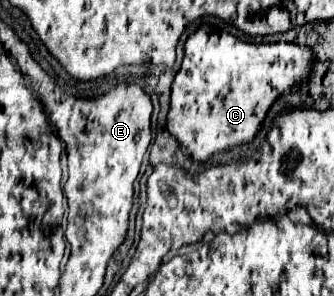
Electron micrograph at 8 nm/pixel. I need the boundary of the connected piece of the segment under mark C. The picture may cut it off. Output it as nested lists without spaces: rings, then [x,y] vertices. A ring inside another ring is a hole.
[[[201,23],[199,29],[195,33],[191,33],[185,41],[185,55],[183,55],[183,61],[181,61],[181,67],[179,71],[175,73],[173,77],[173,83],[171,83],[171,109],[169,109],[169,115],[167,115],[167,129],[171,131],[171,135],[179,141],[179,145],[199,163],[205,163],[209,161],[215,153],[221,153],[221,151],[227,151],[227,149],[233,149],[233,147],[241,147],[241,145],[249,145],[253,139],[255,139],[255,133],[259,131],[259,125],[263,123],[269,107],[273,105],[273,101],[281,95],[281,91],[289,91],[295,83],[301,83],[307,79],[307,73],[309,69],[313,67],[313,53],[309,47],[301,47],[301,45],[295,45],[295,43],[287,43],[287,41],[277,41],[277,43],[267,43],[265,39],[257,41],[257,43],[249,43],[249,41],[243,41],[227,31],[217,31],[213,25],[209,23]]]

